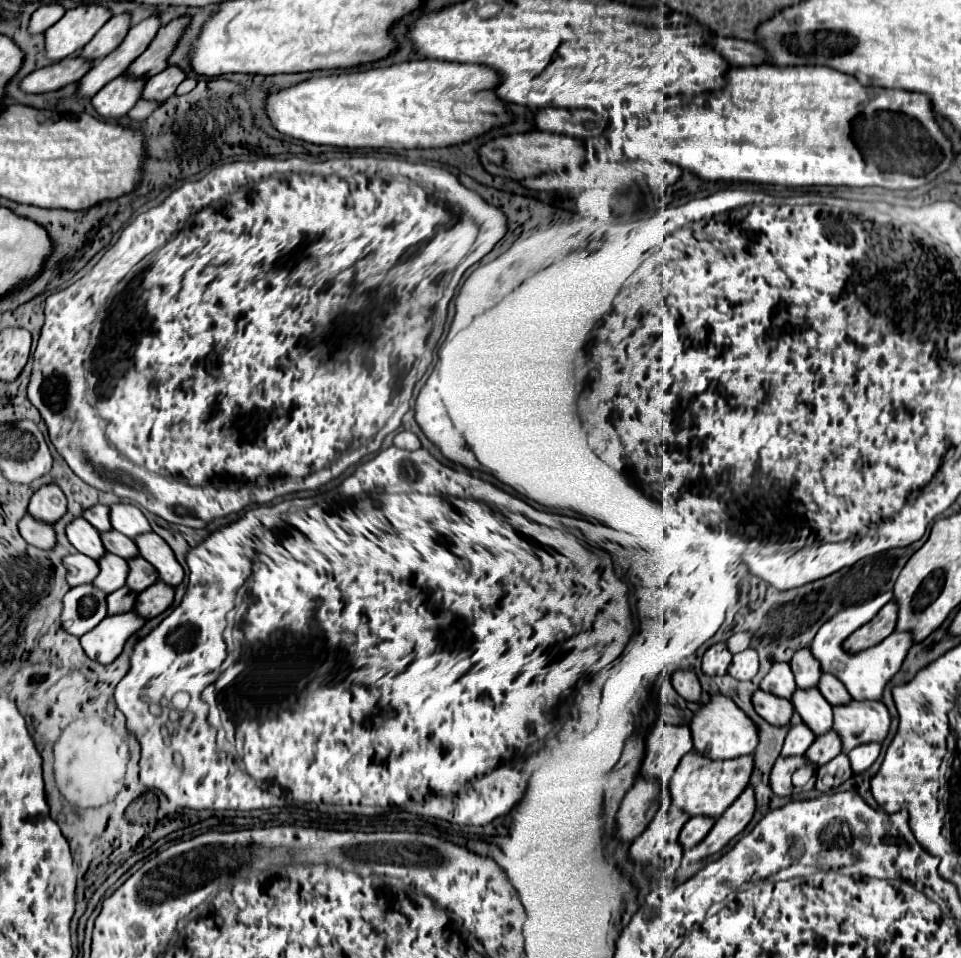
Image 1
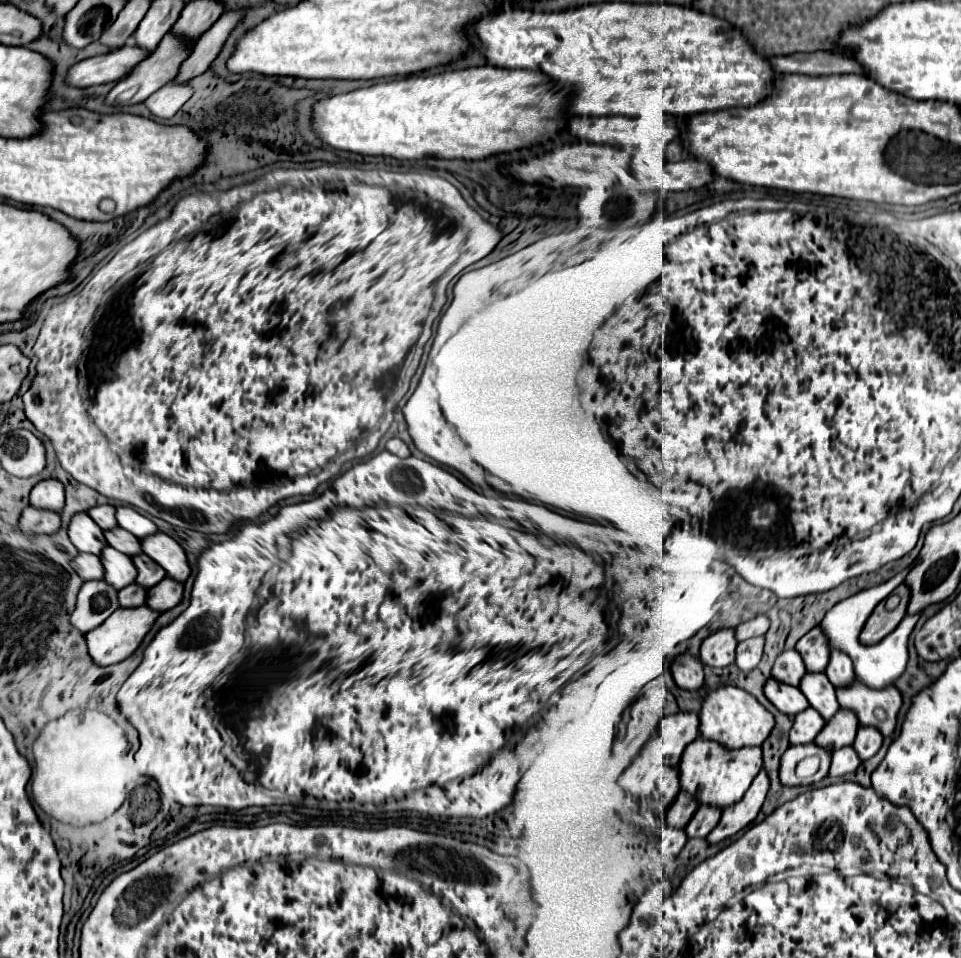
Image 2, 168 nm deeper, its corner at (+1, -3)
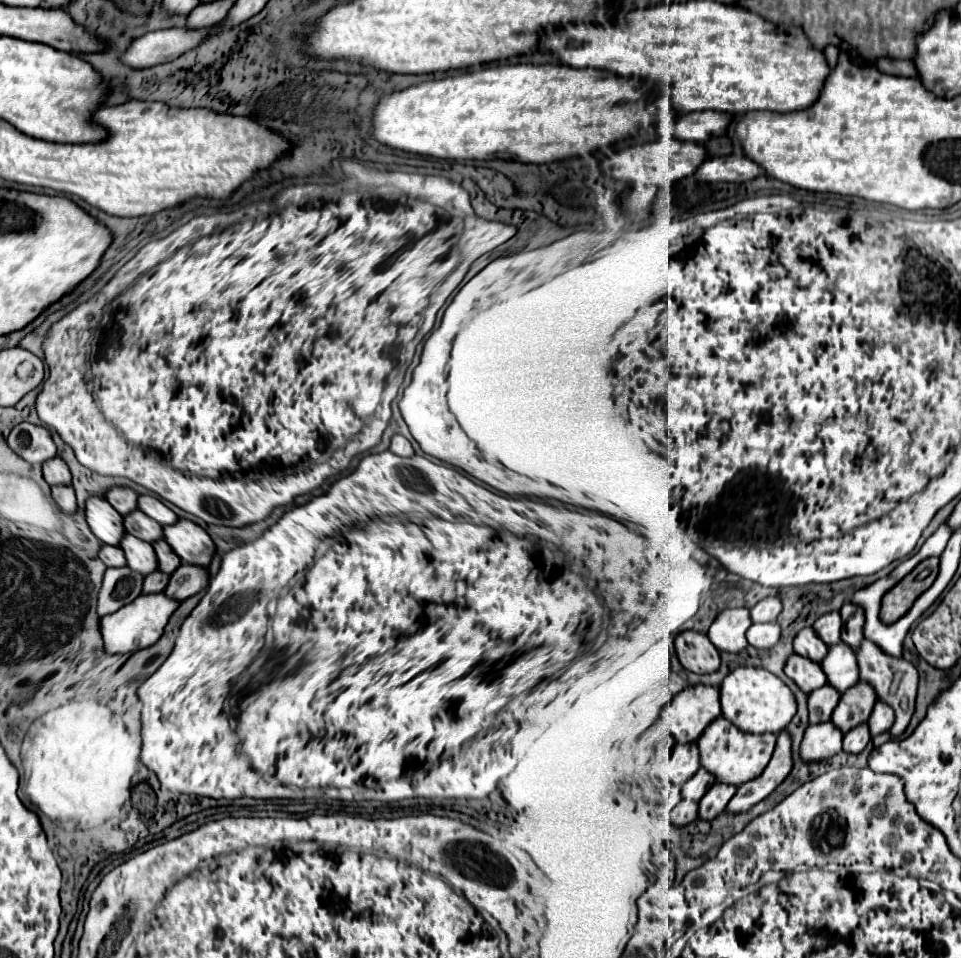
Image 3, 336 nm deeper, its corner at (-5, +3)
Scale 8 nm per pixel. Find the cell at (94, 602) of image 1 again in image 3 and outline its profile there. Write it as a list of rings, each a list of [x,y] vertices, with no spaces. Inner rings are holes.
[[[130,567],[106,569],[104,583],[98,595],[98,615],[104,617],[132,603],[142,593],[142,583],[144,583],[144,575],[132,571]]]

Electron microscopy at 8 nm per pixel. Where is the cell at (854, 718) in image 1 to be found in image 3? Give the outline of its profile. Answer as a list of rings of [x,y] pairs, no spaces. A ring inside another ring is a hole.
[[[862,639],[860,649],[858,649],[858,665],[860,665],[860,679],[874,685],[878,697],[882,701],[886,701],[888,705],[892,705],[892,709],[896,711],[896,721],[890,727],[890,735],[892,735],[892,739],[896,739],[900,733],[904,733],[904,729],[908,727],[912,713],[914,713],[914,701],[916,701],[916,689],[918,689],[918,671],[914,667],[914,663],[906,661],[904,657],[892,657],[888,653],[882,653],[882,649],[874,641]],[[896,675],[898,675],[898,679],[896,679]],[[904,699],[906,699],[906,707],[902,703]]]

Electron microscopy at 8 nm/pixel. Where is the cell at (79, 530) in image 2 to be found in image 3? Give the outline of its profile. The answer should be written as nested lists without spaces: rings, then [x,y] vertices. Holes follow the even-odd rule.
[[[104,495],[86,499],[86,521],[96,537],[106,545],[118,545],[126,535],[124,517],[106,501]]]

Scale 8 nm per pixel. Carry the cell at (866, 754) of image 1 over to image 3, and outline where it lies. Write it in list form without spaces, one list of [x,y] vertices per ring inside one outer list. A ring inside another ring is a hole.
[[[876,701],[874,705],[874,711],[868,719],[868,725],[870,725],[870,733],[872,735],[878,735],[878,733],[884,733],[890,729],[890,725],[894,723],[894,709],[884,703],[884,701]]]

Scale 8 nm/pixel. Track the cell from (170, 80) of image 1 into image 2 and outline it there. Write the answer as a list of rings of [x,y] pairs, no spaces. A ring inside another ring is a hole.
[[[224,13],[192,47],[192,53],[182,61],[174,83],[186,83],[198,75],[202,75],[208,65],[212,63],[212,59],[218,55],[220,47],[224,45],[228,33],[232,31],[232,27],[242,19],[242,13]]]

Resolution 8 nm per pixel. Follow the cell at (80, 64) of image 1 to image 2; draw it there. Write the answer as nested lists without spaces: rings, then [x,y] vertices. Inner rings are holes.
[[[124,45],[112,53],[90,57],[72,65],[64,77],[64,83],[72,87],[90,87],[108,81],[118,81],[144,57],[146,53],[142,49]]]

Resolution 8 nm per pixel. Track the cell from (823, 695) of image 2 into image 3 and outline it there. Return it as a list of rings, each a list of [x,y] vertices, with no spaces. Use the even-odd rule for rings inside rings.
[[[844,641],[830,647],[830,653],[824,657],[822,667],[826,669],[830,685],[834,685],[840,693],[850,689],[858,681],[856,651],[850,649],[850,645],[846,645]]]

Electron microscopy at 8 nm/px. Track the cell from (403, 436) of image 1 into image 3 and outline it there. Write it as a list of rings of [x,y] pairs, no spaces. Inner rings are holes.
[[[394,435],[394,437],[392,437],[390,451],[396,453],[396,455],[402,455],[402,457],[410,457],[410,455],[414,455],[414,449],[412,449],[410,441],[408,441],[406,437],[402,437],[402,435]]]

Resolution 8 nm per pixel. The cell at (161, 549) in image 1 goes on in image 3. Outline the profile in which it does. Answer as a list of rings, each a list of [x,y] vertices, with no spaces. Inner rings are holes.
[[[180,519],[174,525],[166,525],[164,539],[184,563],[208,567],[212,555],[216,553],[216,545],[208,531],[188,519]]]

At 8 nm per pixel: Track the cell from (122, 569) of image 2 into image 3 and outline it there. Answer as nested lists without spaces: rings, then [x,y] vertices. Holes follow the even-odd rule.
[[[126,535],[122,539],[120,547],[126,553],[130,569],[134,569],[134,571],[138,571],[142,575],[148,575],[148,573],[152,573],[152,571],[158,569],[158,559],[154,559],[156,553],[154,553],[152,543],[140,541],[138,537],[132,537],[132,535]]]

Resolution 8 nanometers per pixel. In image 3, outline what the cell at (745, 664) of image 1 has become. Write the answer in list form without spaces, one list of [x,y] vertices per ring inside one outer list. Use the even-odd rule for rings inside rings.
[[[754,623],[748,633],[748,643],[754,647],[772,647],[780,639],[780,625],[778,623]]]

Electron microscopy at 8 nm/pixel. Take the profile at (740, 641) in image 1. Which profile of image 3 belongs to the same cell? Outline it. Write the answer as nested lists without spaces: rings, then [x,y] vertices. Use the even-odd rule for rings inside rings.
[[[766,597],[762,599],[756,607],[750,609],[752,621],[754,623],[764,623],[764,621],[776,621],[782,611],[782,601],[780,597]]]

